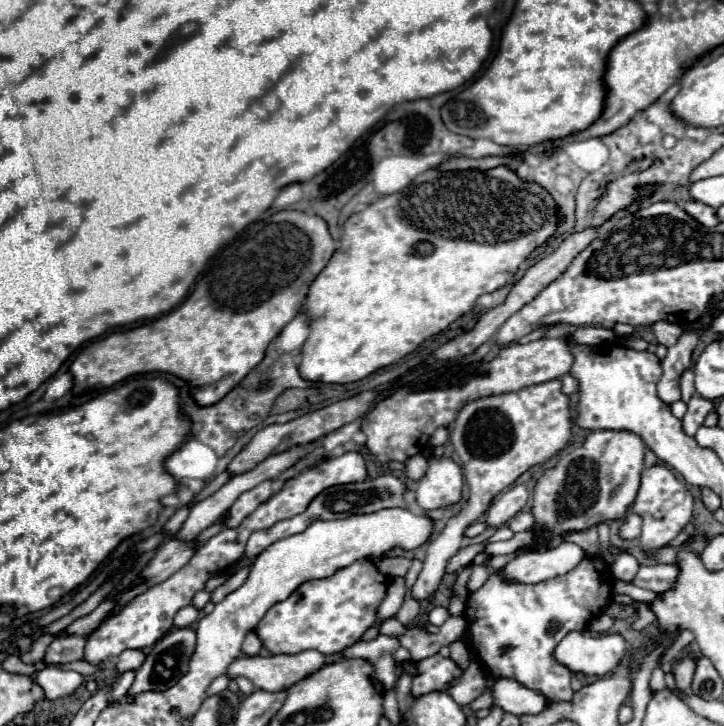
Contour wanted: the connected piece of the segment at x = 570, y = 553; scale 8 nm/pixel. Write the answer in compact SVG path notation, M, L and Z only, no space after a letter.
M562 542L546 552L526 552L508 562L500 572L510 582L536 584L573 570L585 558L585 552L574 542Z

